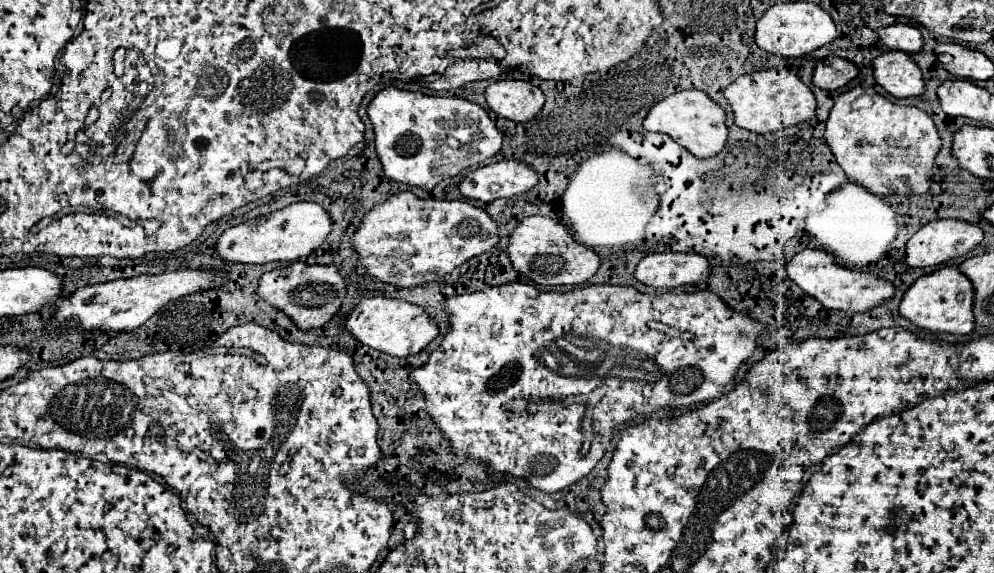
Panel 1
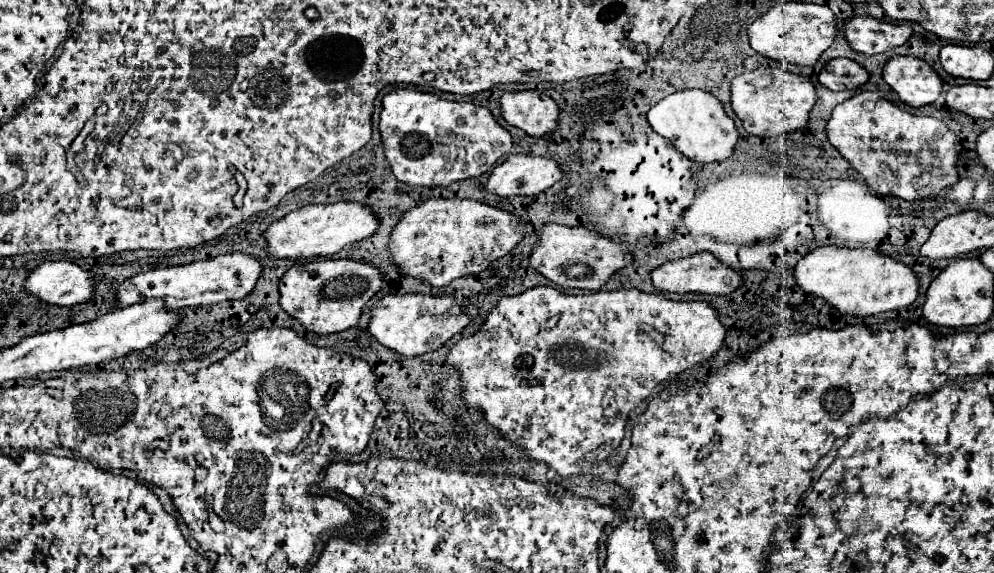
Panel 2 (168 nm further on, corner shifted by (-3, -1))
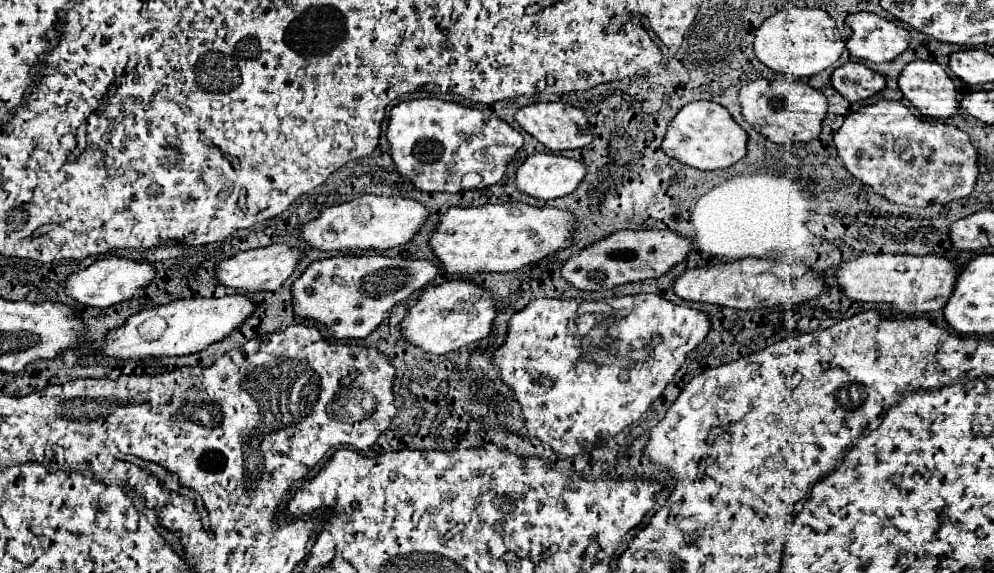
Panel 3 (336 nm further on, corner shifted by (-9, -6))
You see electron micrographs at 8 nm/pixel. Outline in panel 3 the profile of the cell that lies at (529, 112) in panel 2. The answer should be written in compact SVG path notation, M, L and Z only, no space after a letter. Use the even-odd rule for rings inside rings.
M538 102L538 104L530 104L524 106L516 112L514 120L518 122L518 126L522 130L526 130L530 136L534 136L540 144L544 144L546 148L554 150L554 152L562 152L562 150L574 150L574 148L584 148L586 144L590 144L592 136L590 136L590 124L584 116L584 112L580 108L568 106L568 104L556 104L556 102Z

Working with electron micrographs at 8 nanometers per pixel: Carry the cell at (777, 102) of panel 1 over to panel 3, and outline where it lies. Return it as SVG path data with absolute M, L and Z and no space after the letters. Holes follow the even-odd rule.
M754 80L748 82L746 86L740 88L738 92L740 104L742 104L742 116L744 120L760 132L764 138L776 142L776 144L786 144L786 142L810 142L820 134L820 124L826 116L826 96L820 90L814 90L810 84L804 84L800 80L790 80L790 82L772 82L768 86L768 80Z

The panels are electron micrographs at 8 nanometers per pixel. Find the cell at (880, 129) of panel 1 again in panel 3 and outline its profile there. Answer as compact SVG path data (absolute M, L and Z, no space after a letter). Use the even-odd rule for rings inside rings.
M880 100L848 114L834 144L854 178L872 186L876 194L904 206L952 202L972 192L978 176L976 148L966 132L936 120L916 118L902 102Z

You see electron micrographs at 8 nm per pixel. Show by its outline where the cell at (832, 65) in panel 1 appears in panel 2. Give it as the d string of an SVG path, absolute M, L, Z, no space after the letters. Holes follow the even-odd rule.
M834 59L828 63L826 69L820 71L818 79L824 87L832 89L832 91L842 91L842 89L858 89L860 85L864 85L868 81L868 71L850 61L850 59Z

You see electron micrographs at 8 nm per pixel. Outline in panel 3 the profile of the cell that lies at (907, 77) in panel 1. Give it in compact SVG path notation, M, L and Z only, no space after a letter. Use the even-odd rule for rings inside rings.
M928 60L910 62L900 78L898 86L902 94L918 108L922 116L948 118L956 114L956 90L946 70Z

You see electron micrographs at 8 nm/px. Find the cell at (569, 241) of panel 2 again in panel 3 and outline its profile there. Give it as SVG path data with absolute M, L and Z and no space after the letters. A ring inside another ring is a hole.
M618 230L602 240L572 254L562 264L562 278L578 290L596 292L608 290L626 282L658 278L666 274L674 264L680 264L690 252L690 240L668 230Z

